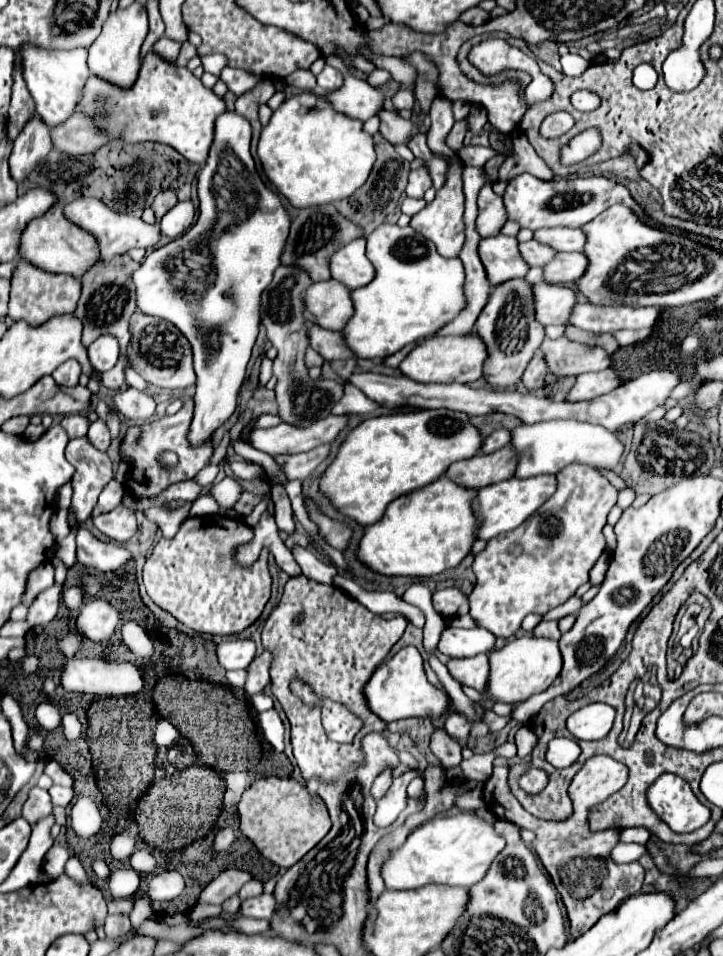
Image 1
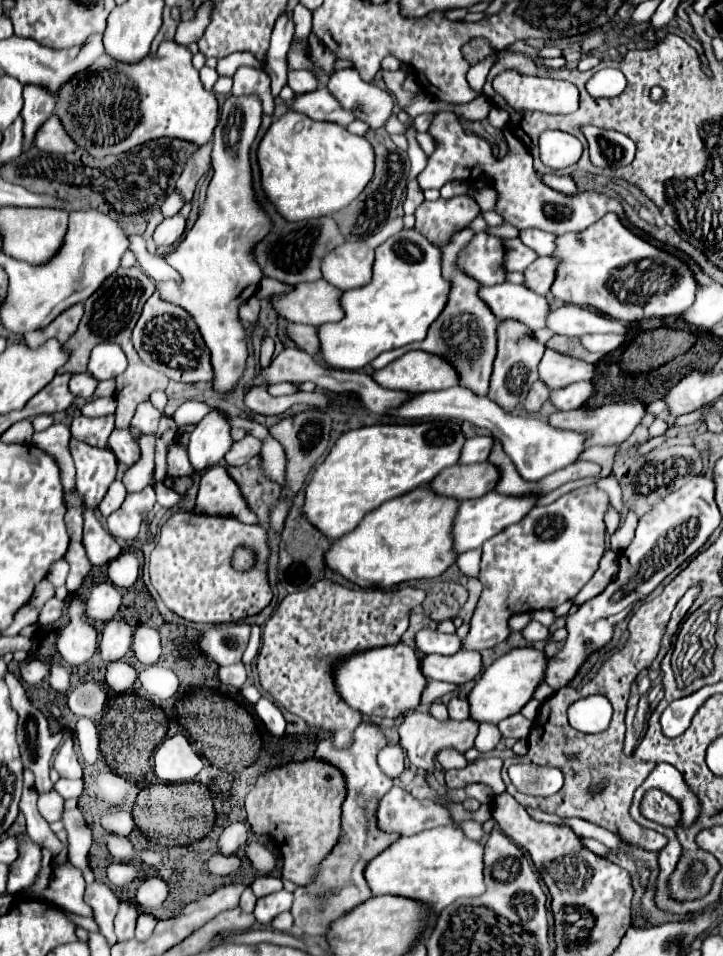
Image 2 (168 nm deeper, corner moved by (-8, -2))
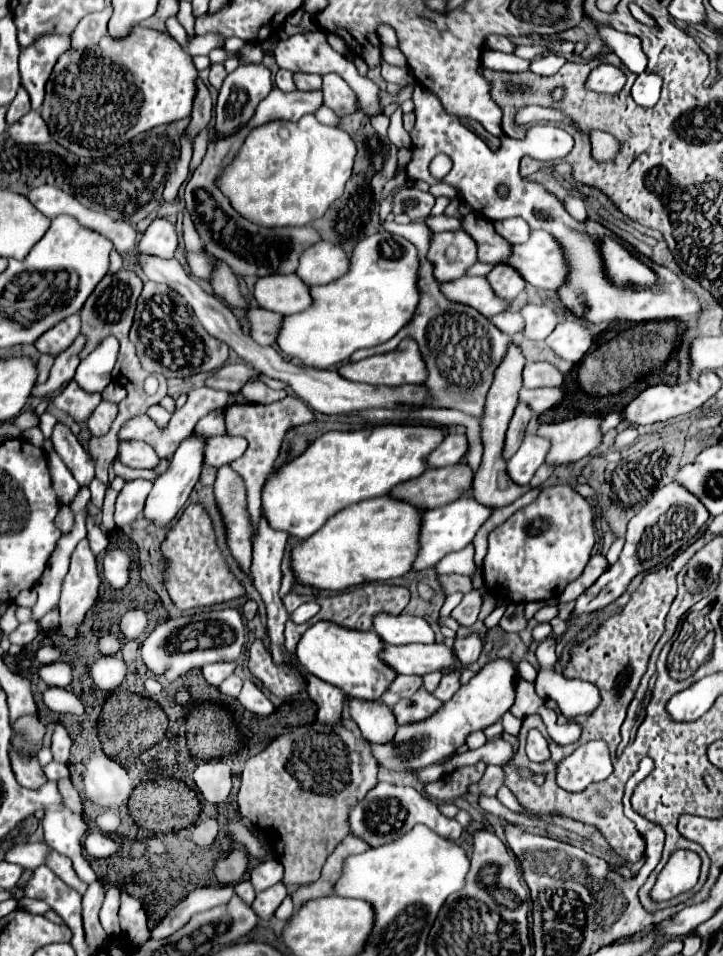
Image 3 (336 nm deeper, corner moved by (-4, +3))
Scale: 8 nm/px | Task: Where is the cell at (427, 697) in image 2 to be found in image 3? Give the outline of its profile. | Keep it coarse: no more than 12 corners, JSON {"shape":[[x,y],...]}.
{"shape":[[398,675],[382,701],[392,707],[424,685],[418,675]]}

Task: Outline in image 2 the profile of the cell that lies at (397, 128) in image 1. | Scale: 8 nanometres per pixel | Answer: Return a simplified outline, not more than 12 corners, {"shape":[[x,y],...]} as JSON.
{"shape":[[354,68],[334,72],[328,90],[370,128],[392,114],[390,94]]}

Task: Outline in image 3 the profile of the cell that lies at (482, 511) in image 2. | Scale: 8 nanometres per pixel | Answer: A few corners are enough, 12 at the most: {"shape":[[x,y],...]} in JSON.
{"shape":[[472,495],[424,513],[414,569],[472,543],[494,513]]}

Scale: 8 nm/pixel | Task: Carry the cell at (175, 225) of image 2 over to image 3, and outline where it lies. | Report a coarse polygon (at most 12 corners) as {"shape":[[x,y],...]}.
{"shape":[[156,217],[138,251],[170,259],[178,245],[176,227]]}

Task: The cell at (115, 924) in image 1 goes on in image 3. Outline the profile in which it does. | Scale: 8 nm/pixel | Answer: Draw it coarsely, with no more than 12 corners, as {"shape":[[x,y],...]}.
{"shape":[[108,887],[100,923],[110,937],[122,933],[120,889]]}

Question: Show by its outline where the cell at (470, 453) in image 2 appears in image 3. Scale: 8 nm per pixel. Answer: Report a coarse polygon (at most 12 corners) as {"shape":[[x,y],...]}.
{"shape":[[446,435],[430,467],[456,465],[466,455],[466,435]]}

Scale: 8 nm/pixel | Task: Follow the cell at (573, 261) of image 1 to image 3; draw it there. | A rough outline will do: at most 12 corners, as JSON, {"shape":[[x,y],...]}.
{"shape":[[506,265],[488,277],[496,295],[512,299],[526,289],[524,277]]}

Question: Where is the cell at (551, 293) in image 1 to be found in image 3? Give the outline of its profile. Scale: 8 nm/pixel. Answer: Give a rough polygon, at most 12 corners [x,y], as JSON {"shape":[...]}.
{"shape":[[486,277],[442,283],[448,299],[466,303],[486,317],[514,303],[498,297]]}

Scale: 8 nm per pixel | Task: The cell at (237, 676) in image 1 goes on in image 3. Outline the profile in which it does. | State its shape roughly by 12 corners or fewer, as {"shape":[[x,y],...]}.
{"shape":[[234,661],[202,667],[202,675],[214,687],[220,687],[236,669]]}

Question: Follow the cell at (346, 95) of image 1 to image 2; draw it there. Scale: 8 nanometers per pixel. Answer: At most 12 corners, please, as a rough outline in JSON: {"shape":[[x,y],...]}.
{"shape":[[328,88],[294,98],[290,110],[346,126],[354,120]]}

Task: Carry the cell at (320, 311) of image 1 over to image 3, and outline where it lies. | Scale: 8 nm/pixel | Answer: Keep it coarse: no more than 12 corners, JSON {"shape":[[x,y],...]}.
{"shape":[[298,275],[258,279],[260,307],[296,315],[312,305],[310,285]]}

